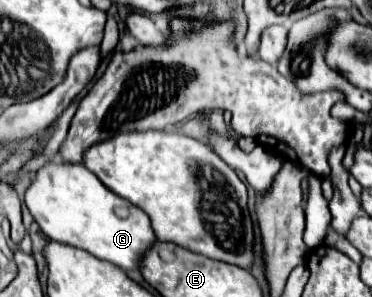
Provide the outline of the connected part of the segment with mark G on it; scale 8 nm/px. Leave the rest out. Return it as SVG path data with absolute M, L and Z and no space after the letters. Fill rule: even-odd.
M48 161L38 169L24 193L24 203L48 239L84 249L98 259L106 259L124 271L136 269L144 251L156 241L148 215L114 195L82 163Z

